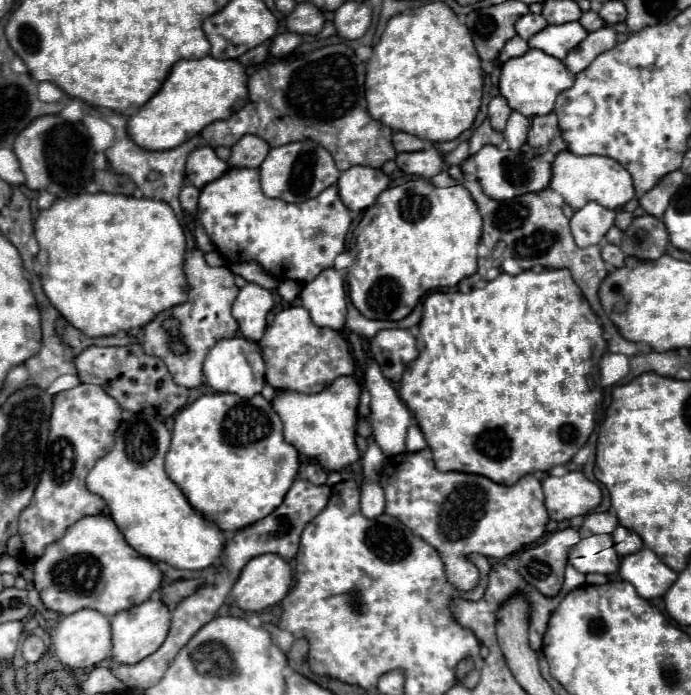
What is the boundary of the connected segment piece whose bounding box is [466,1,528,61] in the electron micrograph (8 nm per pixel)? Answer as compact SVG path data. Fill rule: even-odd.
M506 1L486 9L478 9L466 17L472 41L482 61L494 61L508 39L516 35L514 23L528 13L522 1Z

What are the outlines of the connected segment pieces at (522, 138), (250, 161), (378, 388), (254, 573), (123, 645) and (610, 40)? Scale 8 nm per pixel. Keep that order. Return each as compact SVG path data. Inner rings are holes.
M512 111L508 125L504 129L504 139L508 141L510 149L520 149L526 143L528 129L530 129L530 119L518 111Z
M244 135L234 147L232 147L232 155L228 159L230 167L260 167L260 163L264 161L264 157L268 155L270 145L266 145L264 139L256 137L256 135Z
M369 361L364 375L364 383L371 395L370 413L358 419L358 435L374 437L384 455L398 455L406 451L406 431L410 425L410 411L402 403L397 391L382 374L380 366L375 361Z
M258 555L246 563L232 587L232 601L242 611L264 611L284 599L292 583L290 565L276 555Z
M148 599L140 605L124 609L110 617L112 625L112 663L114 665L136 665L144 657L152 655L168 635L170 629L170 611L162 601Z
M606 25L598 31L588 33L588 37L568 53L568 57L564 59L564 65L570 73L576 75L582 69L586 69L600 53L606 53L614 47L616 47L616 31Z

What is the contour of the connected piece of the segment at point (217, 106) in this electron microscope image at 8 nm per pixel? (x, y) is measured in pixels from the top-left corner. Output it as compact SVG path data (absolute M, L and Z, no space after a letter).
M210 55L202 59L182 59L172 67L160 91L128 117L126 131L138 147L146 151L166 151L198 135L206 125L228 119L244 101L248 101L246 73L238 61L220 61Z

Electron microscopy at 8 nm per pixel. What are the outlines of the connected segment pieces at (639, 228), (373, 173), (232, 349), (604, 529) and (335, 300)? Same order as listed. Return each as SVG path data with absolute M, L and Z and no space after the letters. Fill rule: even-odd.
M642 215L632 221L624 231L622 249L626 255L638 259L658 259L668 245L668 233L660 219L652 215Z
M358 165L342 171L338 179L338 191L344 205L350 211L360 213L376 201L376 197L388 187L388 183L388 175L384 175L380 169Z
M244 337L220 339L216 347L212 347L204 359L204 375L206 383L218 393L234 393L242 399L252 399L264 387L264 361L254 341Z
M588 513L580 527L580 537L590 537L596 533L612 533L616 529L618 519L608 513Z
M324 269L314 281L306 283L300 293L302 305L308 309L318 327L342 329L346 323L346 291L344 279L336 269Z

